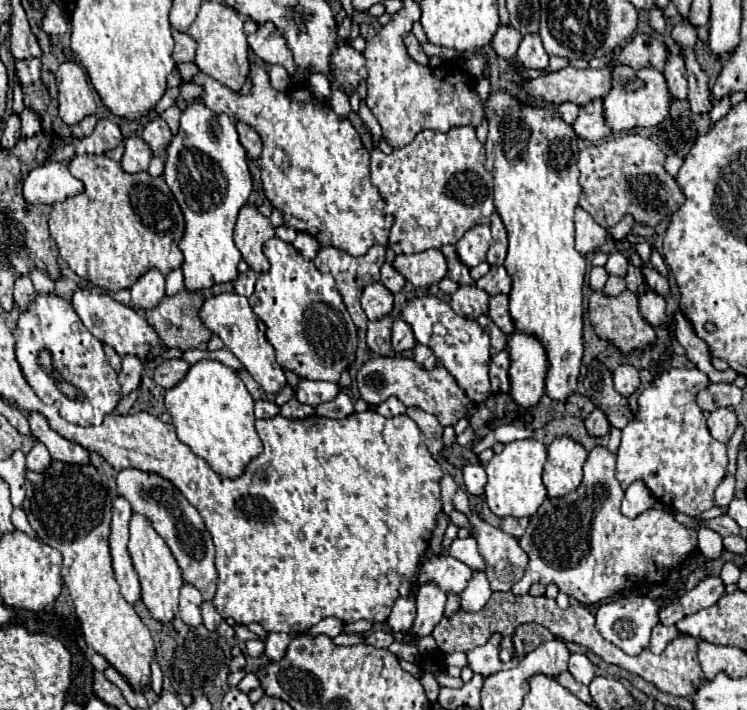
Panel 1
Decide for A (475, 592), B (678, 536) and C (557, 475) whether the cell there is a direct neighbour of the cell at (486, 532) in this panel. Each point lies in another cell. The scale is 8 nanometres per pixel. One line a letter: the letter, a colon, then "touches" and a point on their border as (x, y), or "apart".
A: touches (487, 581)
B: touches (526, 563)
C: apart

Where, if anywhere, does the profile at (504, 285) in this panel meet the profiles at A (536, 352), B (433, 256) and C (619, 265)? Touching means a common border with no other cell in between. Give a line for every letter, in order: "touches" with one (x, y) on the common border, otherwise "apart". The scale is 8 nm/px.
A: apart
B: apart
C: apart

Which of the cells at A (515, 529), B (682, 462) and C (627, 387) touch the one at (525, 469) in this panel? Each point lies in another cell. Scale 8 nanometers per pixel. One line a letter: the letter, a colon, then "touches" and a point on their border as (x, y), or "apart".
A: touches (515, 516)
B: apart
C: apart

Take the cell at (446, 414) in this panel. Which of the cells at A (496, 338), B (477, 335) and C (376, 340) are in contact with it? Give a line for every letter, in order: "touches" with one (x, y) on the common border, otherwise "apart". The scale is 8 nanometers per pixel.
A: apart
B: touches (457, 383)
C: touches (384, 356)

